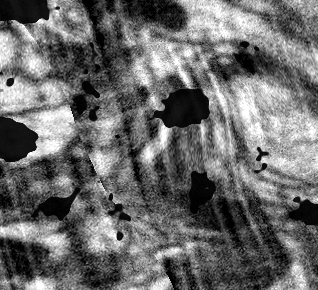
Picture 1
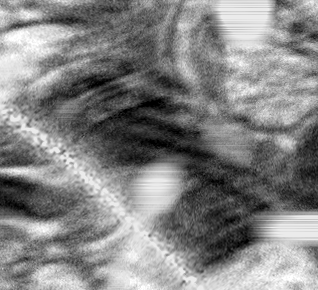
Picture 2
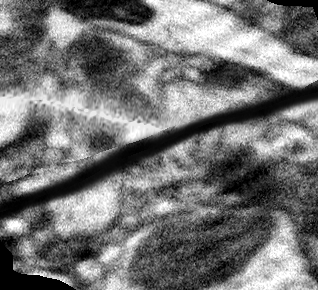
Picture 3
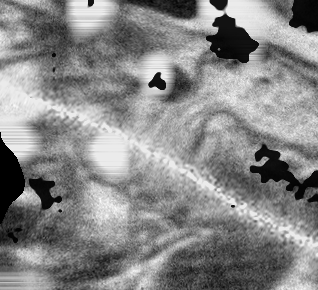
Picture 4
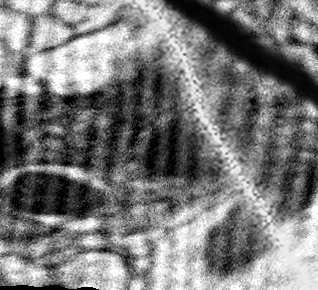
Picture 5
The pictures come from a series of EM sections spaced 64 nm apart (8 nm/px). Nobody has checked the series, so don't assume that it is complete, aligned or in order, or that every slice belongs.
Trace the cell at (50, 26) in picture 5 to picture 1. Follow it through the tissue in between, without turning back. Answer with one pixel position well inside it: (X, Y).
(10, 96)

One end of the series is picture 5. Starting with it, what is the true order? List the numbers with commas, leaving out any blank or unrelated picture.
5, 2, 1, 4, 3

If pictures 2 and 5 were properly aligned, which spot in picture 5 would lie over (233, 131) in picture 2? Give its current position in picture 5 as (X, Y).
(276, 117)

